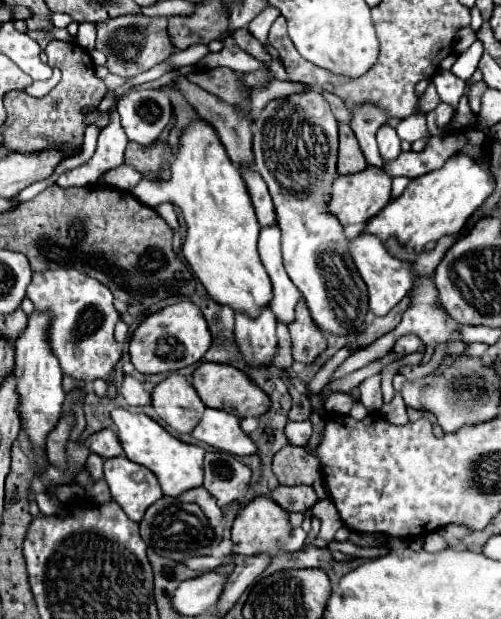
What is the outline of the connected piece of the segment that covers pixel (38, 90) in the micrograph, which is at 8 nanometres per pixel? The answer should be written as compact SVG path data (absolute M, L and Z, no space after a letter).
M53 69L53 77L49 81L35 81L31 87L25 89L25 93L29 93L31 97L43 97L59 83L59 79L61 79L61 71Z

